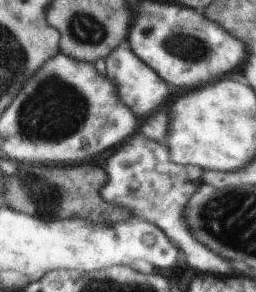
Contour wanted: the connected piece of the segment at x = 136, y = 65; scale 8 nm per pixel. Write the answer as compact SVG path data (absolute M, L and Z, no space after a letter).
M128 40L122 42L106 59L106 76L111 79L111 83L118 83L122 101L134 109L138 119L148 117L152 111L156 111L157 107L162 107L170 99L170 85L154 68L136 55Z

